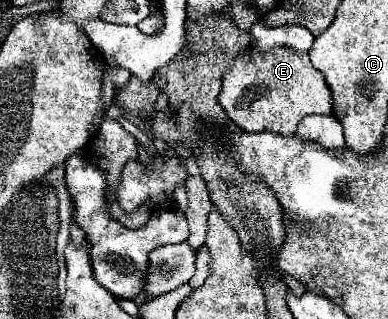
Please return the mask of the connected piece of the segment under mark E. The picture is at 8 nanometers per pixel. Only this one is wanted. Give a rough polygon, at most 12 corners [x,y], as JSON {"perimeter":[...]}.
{"perimeter":[[250,46],[218,102],[244,132],[294,136],[333,98],[308,52]]}

